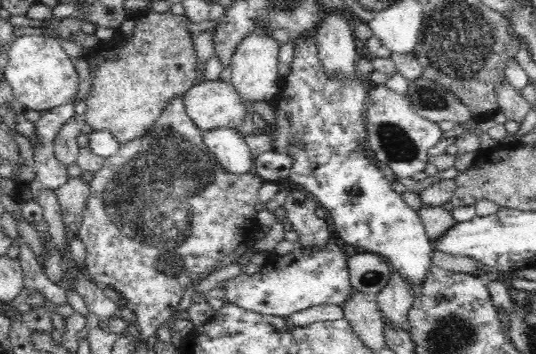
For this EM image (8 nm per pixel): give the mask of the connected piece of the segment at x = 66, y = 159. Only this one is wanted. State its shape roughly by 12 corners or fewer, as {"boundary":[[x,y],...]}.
{"boundary":[[85,115],[65,122],[53,139],[56,159],[76,163]]}

